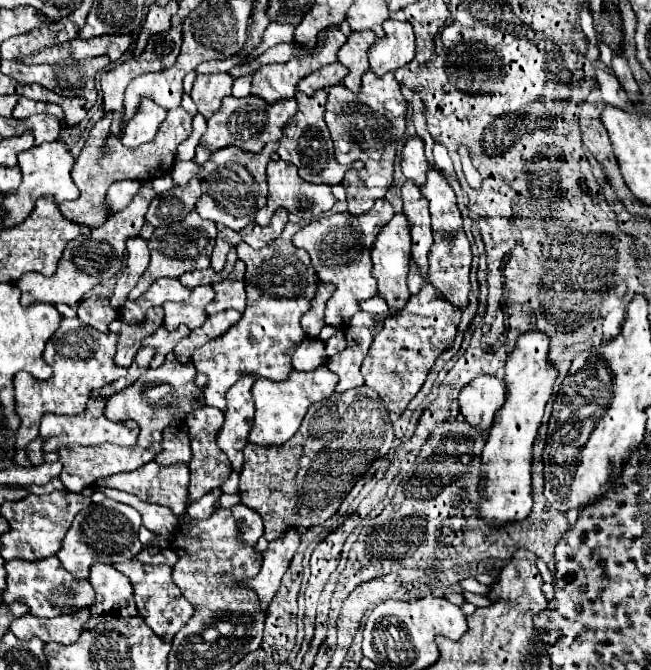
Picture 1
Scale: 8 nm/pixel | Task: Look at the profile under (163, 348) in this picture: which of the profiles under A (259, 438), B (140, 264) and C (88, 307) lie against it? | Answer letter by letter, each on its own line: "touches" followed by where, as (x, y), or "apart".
A: apart
B: apart
C: apart

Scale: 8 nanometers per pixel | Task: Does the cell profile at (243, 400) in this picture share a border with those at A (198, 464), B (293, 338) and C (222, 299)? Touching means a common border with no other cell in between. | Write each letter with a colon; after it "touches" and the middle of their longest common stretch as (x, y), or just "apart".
A: touches (218, 446)
B: touches (236, 382)
C: apart

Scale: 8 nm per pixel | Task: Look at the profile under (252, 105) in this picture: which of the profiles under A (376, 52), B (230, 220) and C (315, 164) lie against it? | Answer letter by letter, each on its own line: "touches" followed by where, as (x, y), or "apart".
A: apart
B: touches (234, 147)
C: touches (289, 119)

